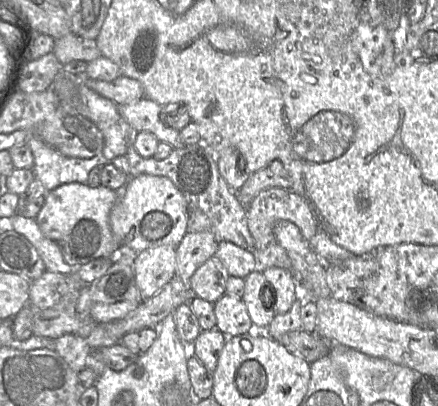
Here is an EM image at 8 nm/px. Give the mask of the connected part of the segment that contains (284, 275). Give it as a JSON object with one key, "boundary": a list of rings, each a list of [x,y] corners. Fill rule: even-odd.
{"boundary":[[[270,267],[263,271],[263,275],[267,282],[260,292],[263,306],[267,309],[274,309],[276,315],[286,313],[298,298],[298,284],[294,274],[283,268]],[[275,292],[276,304],[274,304]]]}

